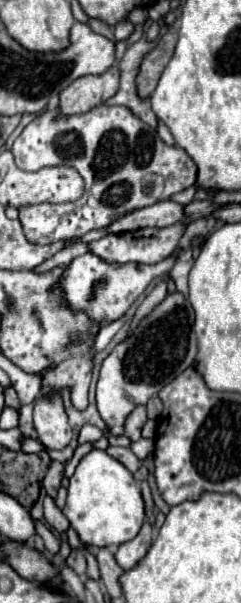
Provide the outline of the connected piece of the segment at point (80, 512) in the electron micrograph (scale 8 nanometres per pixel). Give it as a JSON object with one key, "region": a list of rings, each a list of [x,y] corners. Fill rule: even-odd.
{"region":[[[92,449],[76,467],[68,485],[68,499],[62,509],[70,527],[84,545],[112,547],[134,539],[144,523],[144,501],[132,473],[104,451]]]}

